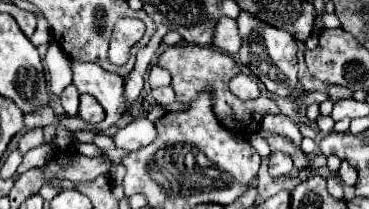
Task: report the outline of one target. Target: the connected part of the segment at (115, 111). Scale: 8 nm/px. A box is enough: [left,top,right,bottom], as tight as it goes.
[61,60,125,132]

